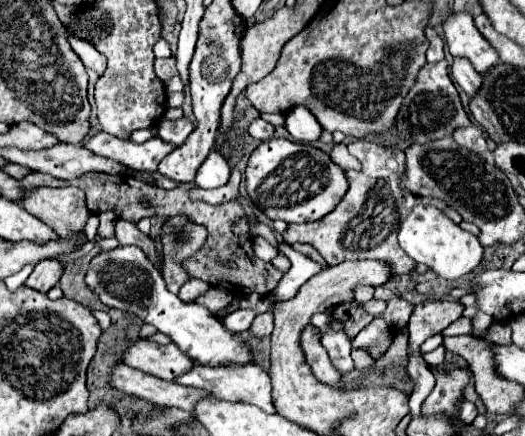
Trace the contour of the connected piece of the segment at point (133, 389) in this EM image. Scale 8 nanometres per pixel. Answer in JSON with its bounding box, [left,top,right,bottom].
[112,363,210,417]

